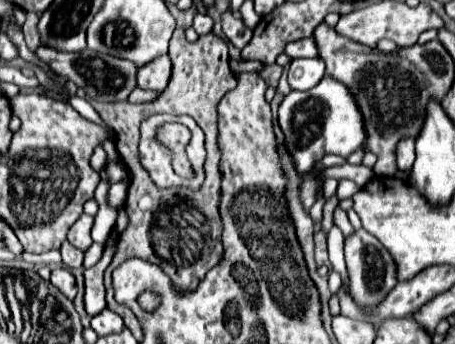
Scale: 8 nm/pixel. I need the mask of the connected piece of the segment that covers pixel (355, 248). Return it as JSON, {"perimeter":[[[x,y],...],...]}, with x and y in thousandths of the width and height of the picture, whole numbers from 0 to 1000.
{"perimeter":[[[787,666],[778,683],[760,689],[756,730],[760,730],[765,811],[769,811],[769,858],[778,881],[796,898],[831,892],[875,823],[875,776],[866,747],[857,741],[857,730],[848,730],[848,718],[822,683],[813,683],[800,666]]]}

